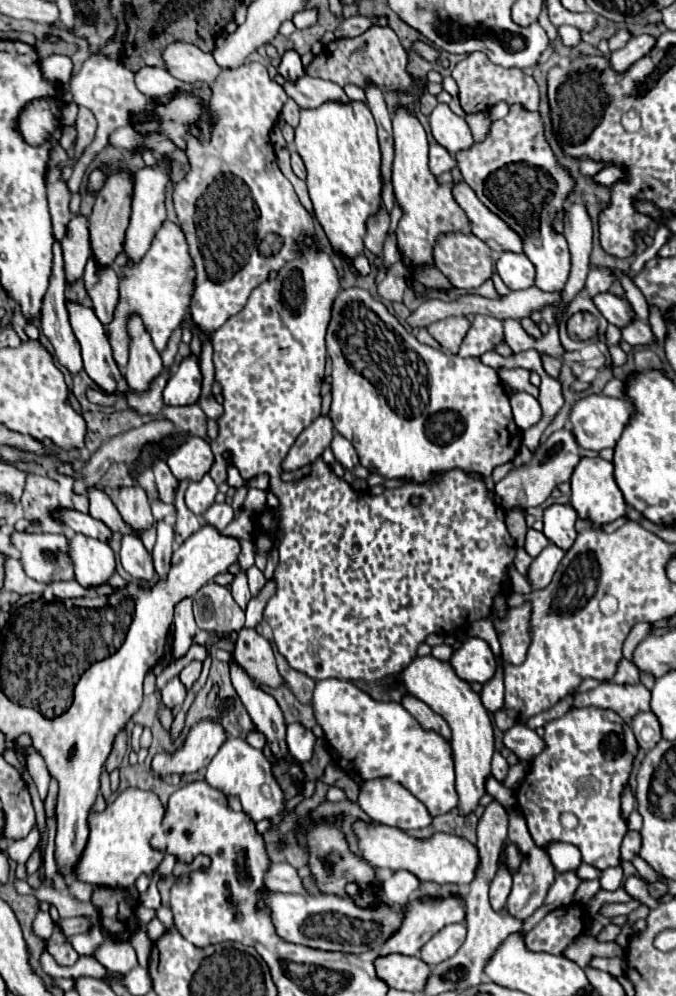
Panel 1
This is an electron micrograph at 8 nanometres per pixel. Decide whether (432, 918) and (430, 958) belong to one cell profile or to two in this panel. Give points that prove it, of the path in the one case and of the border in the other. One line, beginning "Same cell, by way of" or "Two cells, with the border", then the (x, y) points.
Two cells, with the border (419, 956), (423, 946), (431, 938), (434, 938), (435, 934), (439, 933), (439, 930), (451, 924), (464, 923)

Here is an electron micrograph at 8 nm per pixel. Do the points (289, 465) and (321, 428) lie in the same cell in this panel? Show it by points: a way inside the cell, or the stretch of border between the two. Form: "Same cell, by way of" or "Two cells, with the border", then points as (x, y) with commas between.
Same cell, by way of (305, 448)

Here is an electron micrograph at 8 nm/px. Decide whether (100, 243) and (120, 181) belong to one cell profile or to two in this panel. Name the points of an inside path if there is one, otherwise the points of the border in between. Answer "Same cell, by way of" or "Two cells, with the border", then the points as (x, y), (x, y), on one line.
Same cell, by way of (110, 213)

